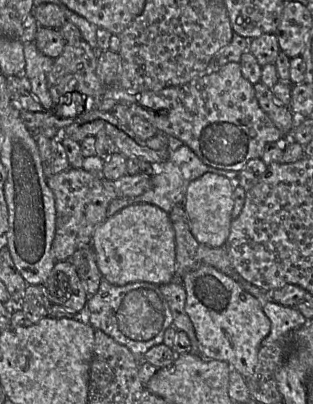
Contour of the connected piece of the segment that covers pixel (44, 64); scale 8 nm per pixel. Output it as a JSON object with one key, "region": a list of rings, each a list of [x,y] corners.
{"region":[[[35,41],[24,43],[24,57],[23,73],[30,80],[31,94],[39,101],[44,110],[49,111],[53,103],[47,88],[47,76],[55,59],[40,52]]]}

